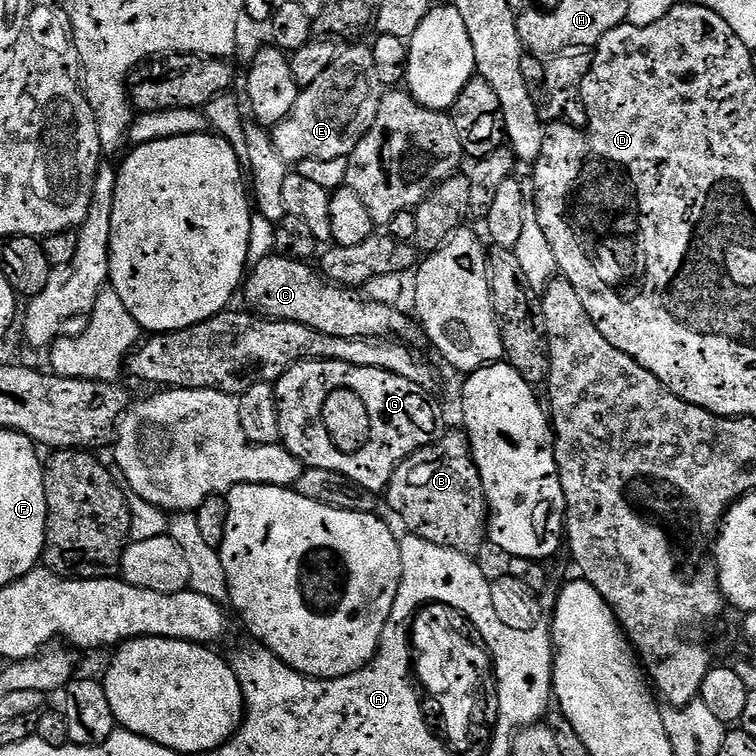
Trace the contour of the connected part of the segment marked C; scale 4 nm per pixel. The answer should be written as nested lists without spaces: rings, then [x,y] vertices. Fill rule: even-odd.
[[[279,254],[266,257],[247,273],[242,285],[243,296],[249,304],[245,305],[261,318],[301,323],[334,338],[358,340],[392,337],[411,342],[416,332],[418,336],[417,325],[411,319],[408,321],[399,312],[399,307],[378,304],[355,291],[329,282],[315,267]]]

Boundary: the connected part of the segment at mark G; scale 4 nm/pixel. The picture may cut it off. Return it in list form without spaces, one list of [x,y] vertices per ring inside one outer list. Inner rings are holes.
[[[298,361],[297,364],[293,365],[292,368],[286,370],[284,374],[280,377],[278,381],[274,384],[276,389],[276,405],[278,406],[278,426],[280,427],[280,443],[284,445],[284,448],[294,454],[294,458],[298,458],[300,463],[304,465],[305,468],[317,468],[318,470],[330,470],[334,474],[342,474],[345,478],[350,481],[350,483],[355,484],[357,488],[363,488],[364,491],[373,494],[384,494],[387,493],[388,483],[390,478],[394,474],[394,470],[398,465],[400,465],[403,460],[410,458],[414,453],[420,448],[425,448],[427,444],[436,443],[438,437],[441,435],[442,427],[440,428],[440,420],[436,417],[436,408],[431,404],[429,393],[425,392],[414,382],[408,381],[406,378],[399,377],[398,374],[387,372],[380,368],[367,368],[366,366],[356,366],[352,364],[347,364],[346,362],[340,361]],[[338,386],[354,386],[356,390],[370,390],[370,412],[372,412],[372,420],[366,422],[366,436],[362,436],[362,450],[360,454],[356,456],[356,450],[346,450],[344,452],[338,452],[338,428],[330,428],[330,422],[332,424],[338,424],[338,416],[336,420],[328,420],[328,390],[336,390]]]

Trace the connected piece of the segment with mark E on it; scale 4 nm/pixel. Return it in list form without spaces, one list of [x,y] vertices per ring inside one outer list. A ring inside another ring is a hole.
[[[367,47],[339,57],[314,86],[303,89],[294,110],[271,131],[278,154],[289,166],[304,160],[342,160],[366,138],[378,118],[386,86],[378,78],[374,58]]]

